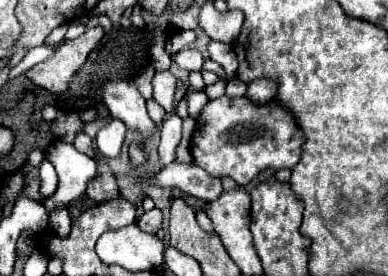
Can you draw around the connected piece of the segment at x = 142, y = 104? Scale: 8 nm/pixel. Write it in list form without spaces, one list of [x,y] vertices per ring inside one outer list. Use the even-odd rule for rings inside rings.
[[[104,82],[102,96],[112,118],[122,120],[126,128],[134,130],[142,138],[142,142],[156,134],[156,124],[148,116],[146,100],[140,96],[134,82]]]

